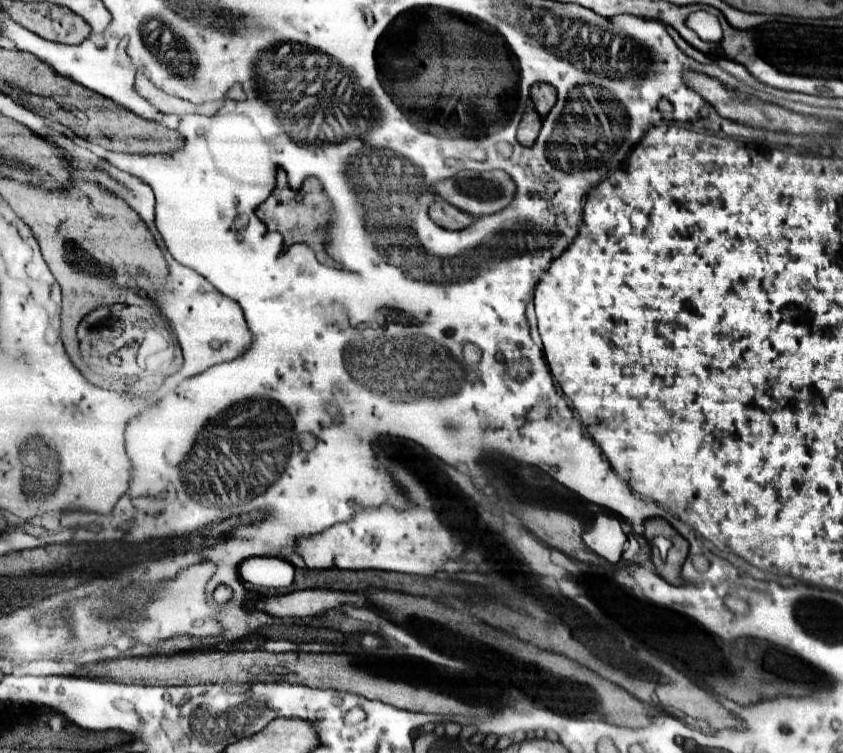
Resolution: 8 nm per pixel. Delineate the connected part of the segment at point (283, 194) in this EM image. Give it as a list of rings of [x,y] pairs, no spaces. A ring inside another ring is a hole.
[[[279,171],[277,177],[277,187],[273,189],[273,193],[267,197],[265,203],[259,205],[257,209],[257,217],[269,227],[269,231],[277,231],[283,235],[285,245],[293,245],[293,243],[307,243],[309,247],[313,247],[315,251],[323,251],[323,241],[321,241],[321,231],[327,227],[327,215],[329,205],[327,199],[317,183],[317,179],[307,179],[301,189],[293,191],[289,189],[287,181],[285,181],[285,173]]]

